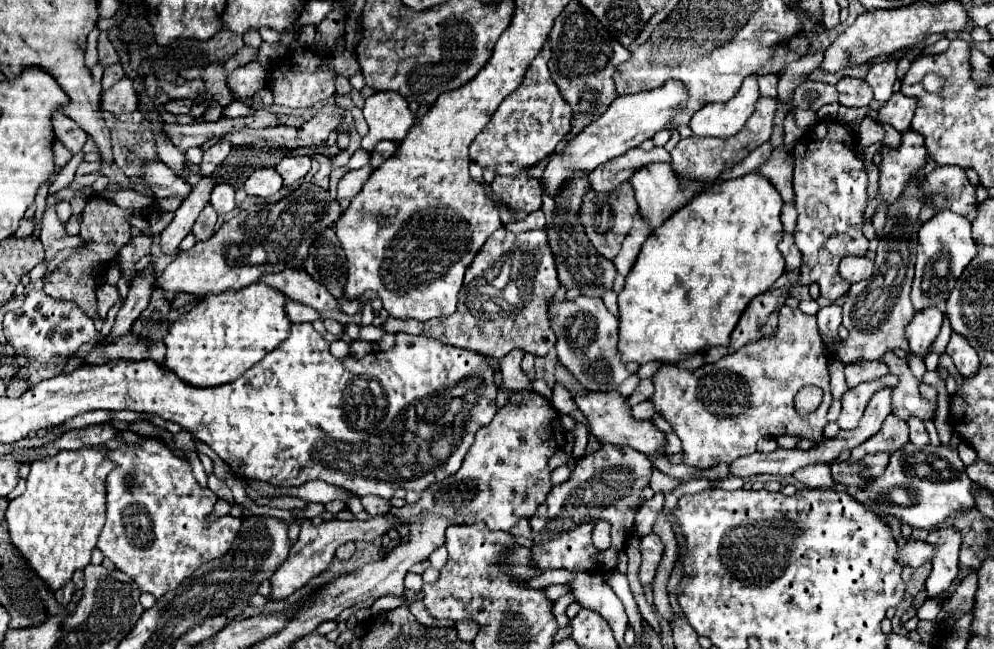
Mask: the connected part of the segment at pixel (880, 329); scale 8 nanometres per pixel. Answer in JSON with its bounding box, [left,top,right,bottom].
[839,182,921,364]

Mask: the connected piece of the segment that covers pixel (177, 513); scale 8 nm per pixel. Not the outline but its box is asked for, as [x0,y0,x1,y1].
[97,436,241,598]

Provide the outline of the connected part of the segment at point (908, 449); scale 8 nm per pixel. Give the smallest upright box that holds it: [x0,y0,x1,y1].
[847,442,977,530]

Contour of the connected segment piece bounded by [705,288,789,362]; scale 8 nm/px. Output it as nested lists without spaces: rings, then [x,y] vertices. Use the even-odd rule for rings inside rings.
[[[771,288],[765,294],[753,298],[753,302],[749,302],[749,306],[741,314],[741,318],[733,330],[731,344],[727,348],[711,348],[705,354],[707,362],[717,362],[727,354],[737,352],[741,346],[745,346],[749,342],[757,342],[765,334],[771,334],[777,326],[777,312],[789,296],[789,288],[783,288],[783,290]],[[783,290],[785,290],[785,294],[783,294]]]

